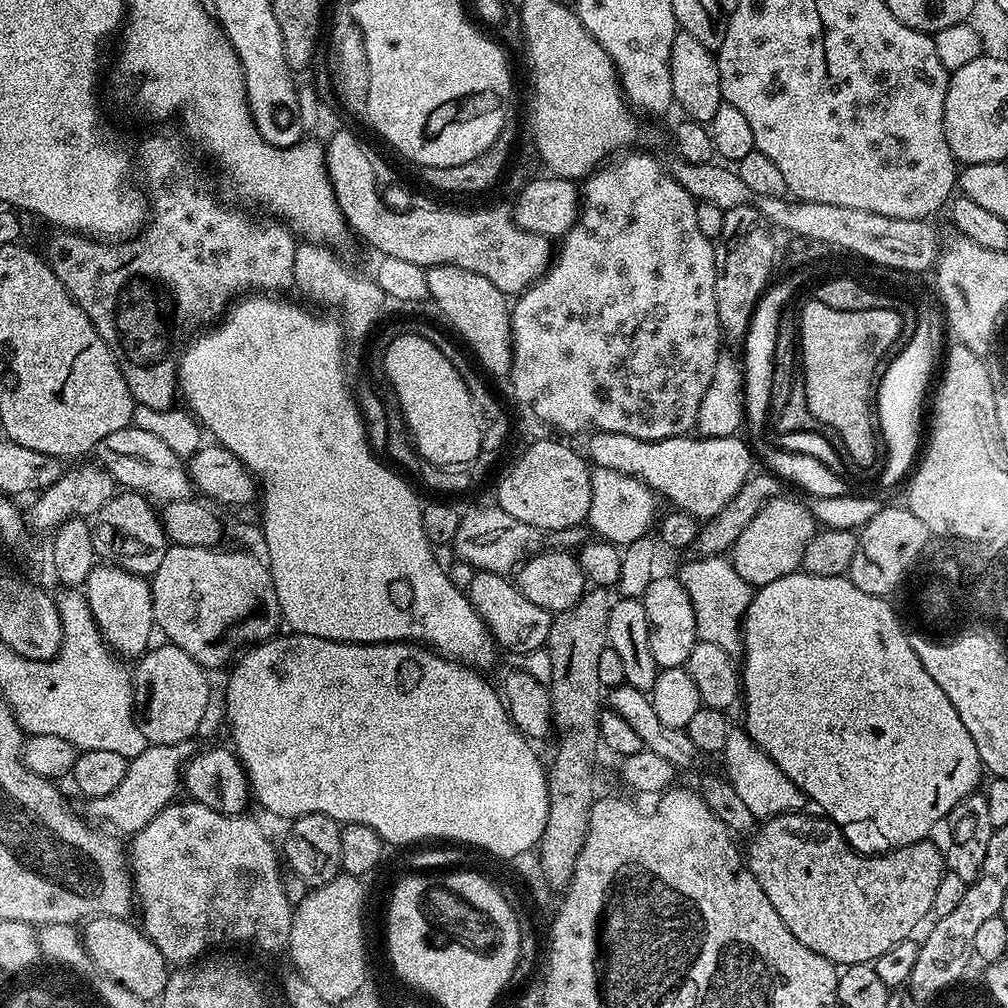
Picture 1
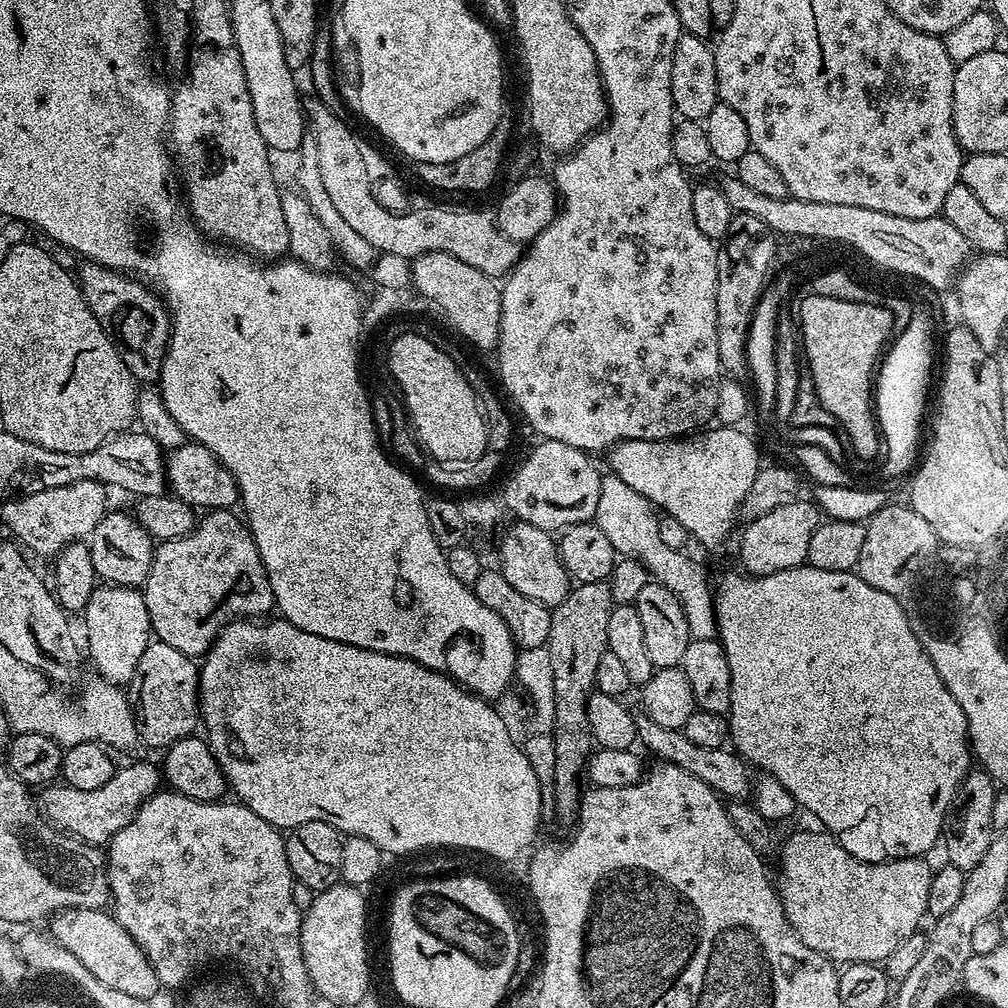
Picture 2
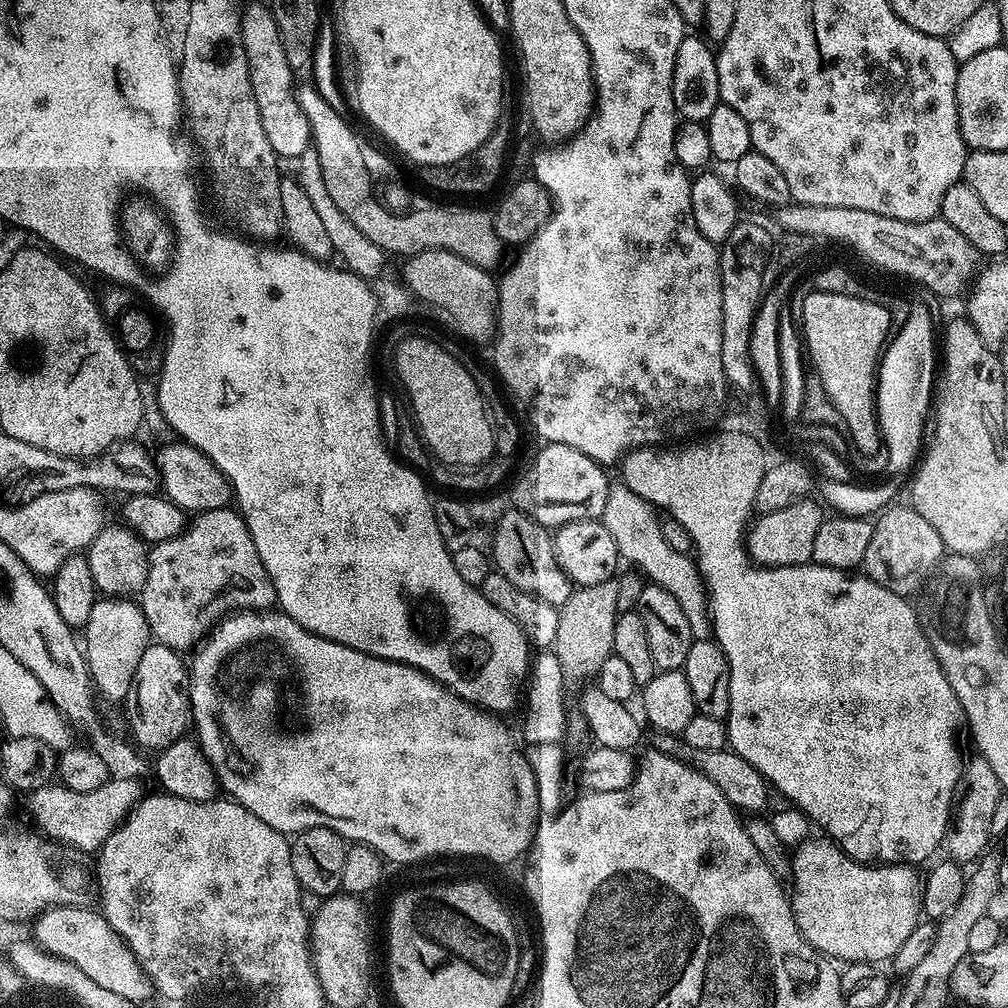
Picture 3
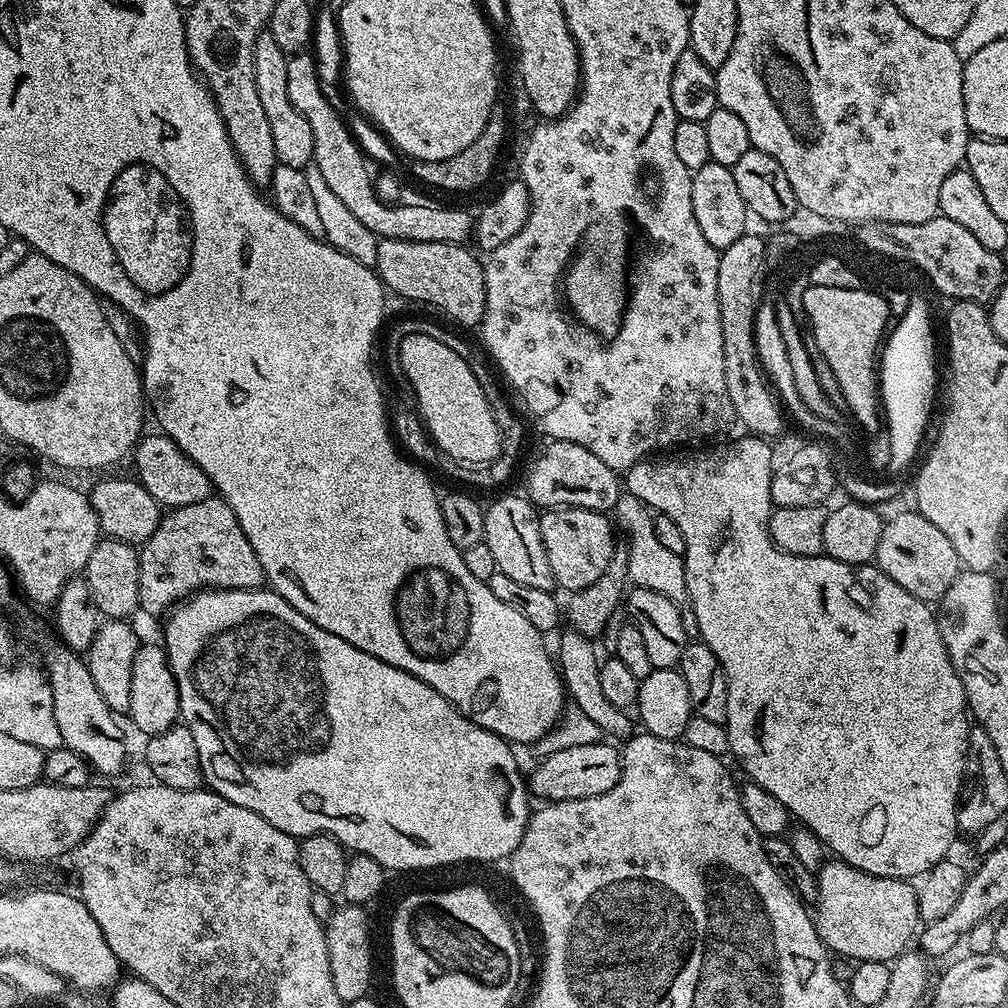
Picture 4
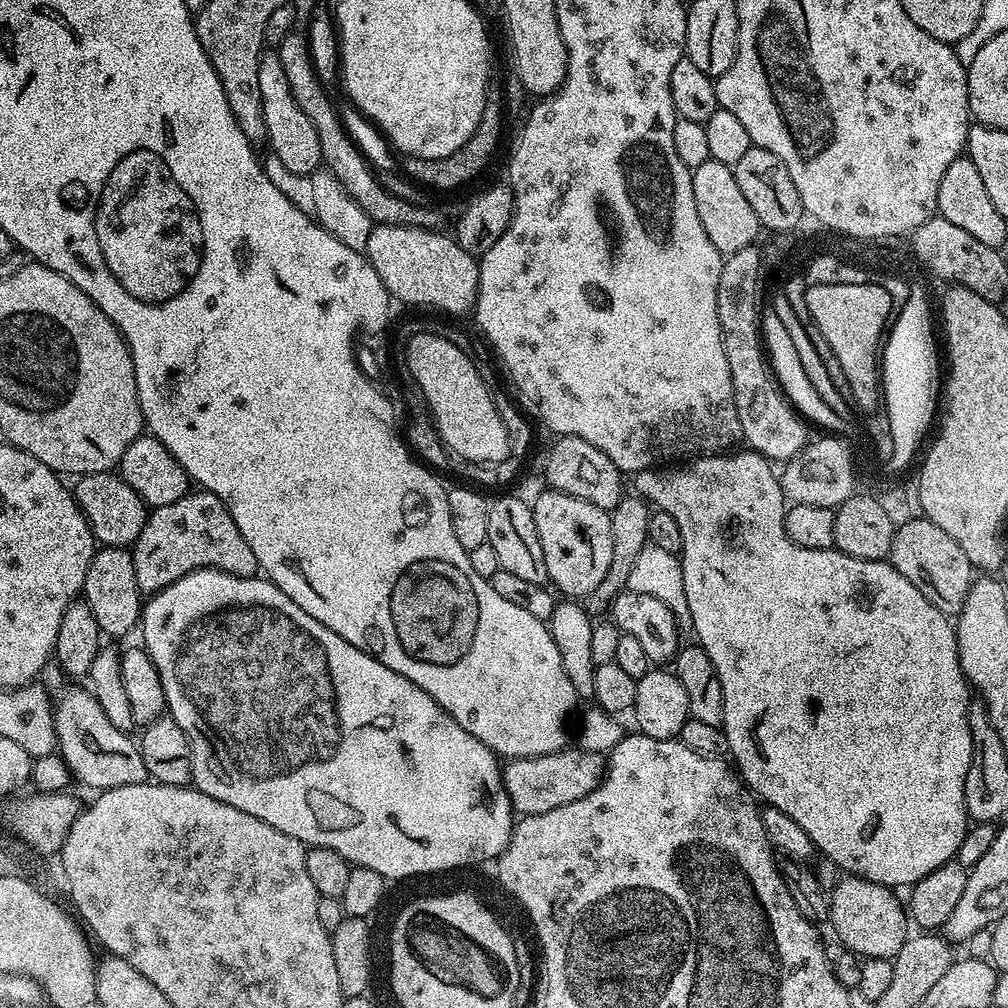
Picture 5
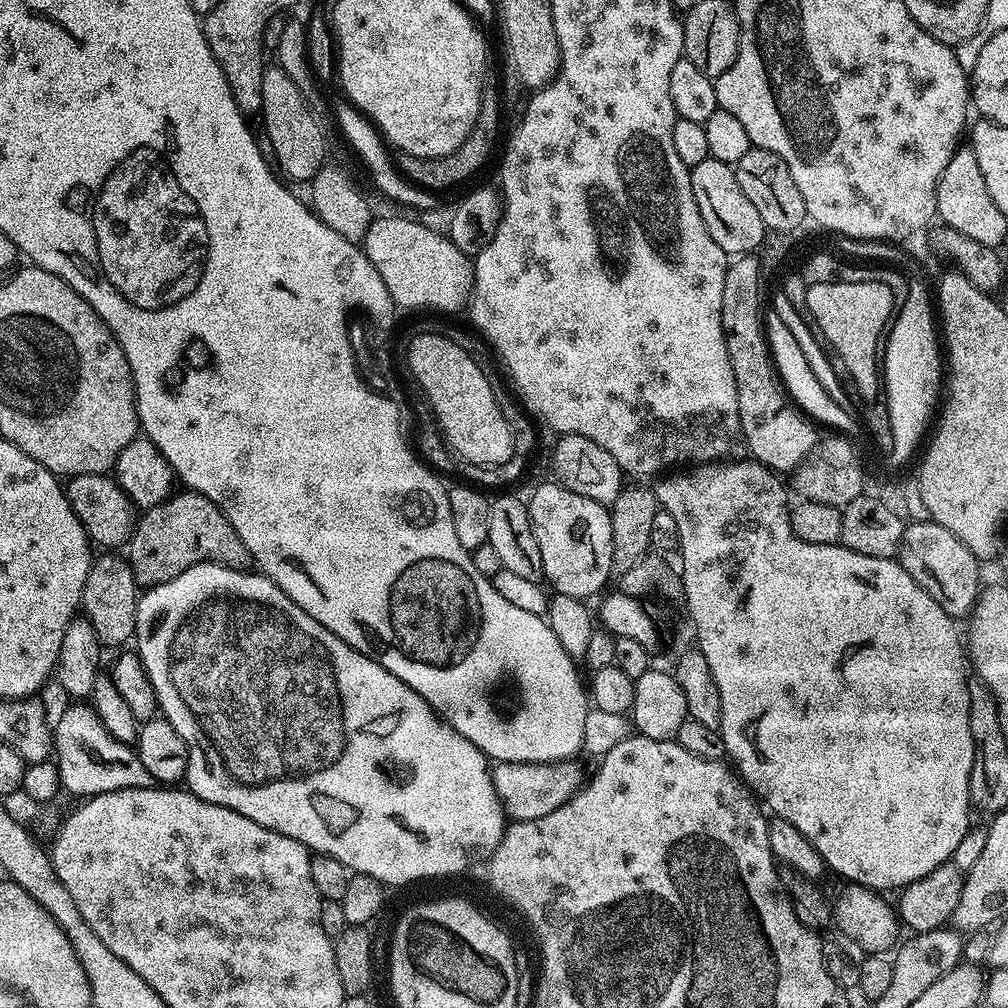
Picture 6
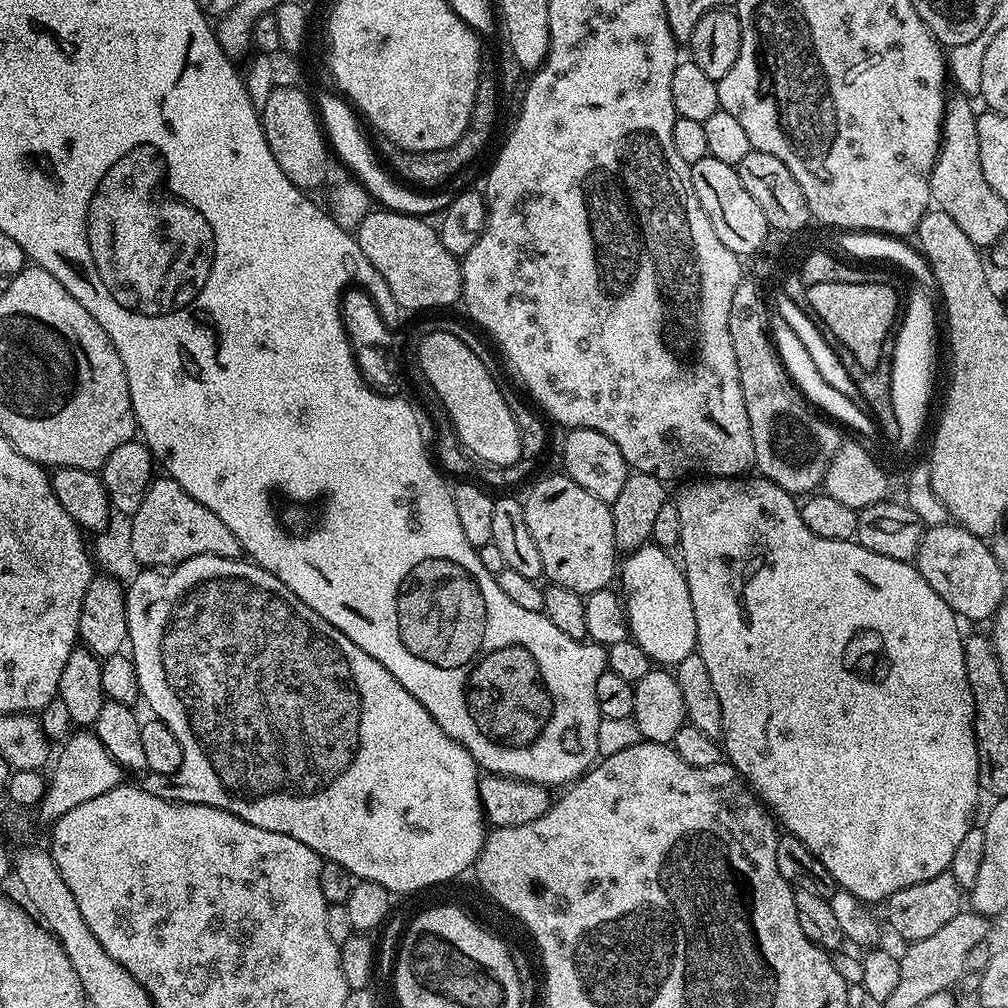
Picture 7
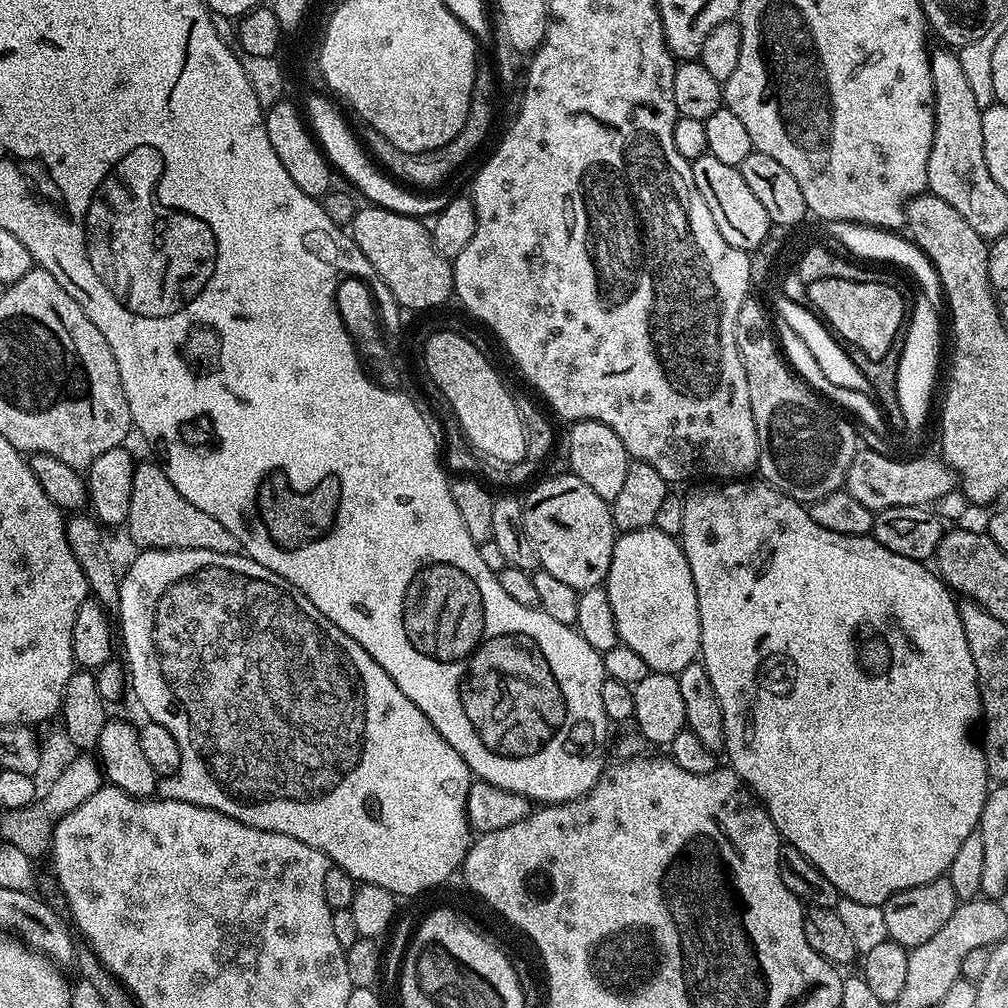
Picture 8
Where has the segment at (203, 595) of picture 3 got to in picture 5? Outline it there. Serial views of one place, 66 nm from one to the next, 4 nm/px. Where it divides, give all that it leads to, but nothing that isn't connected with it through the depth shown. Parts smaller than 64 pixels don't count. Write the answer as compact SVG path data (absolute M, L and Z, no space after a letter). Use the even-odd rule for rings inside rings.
M203 490L189 491L178 502L170 502L170 506L151 509L142 534L138 534L130 551L134 578L144 594L161 592L197 568L219 568L235 576L255 576L258 572L254 550L242 538L242 530L230 518L230 510L214 493Z

